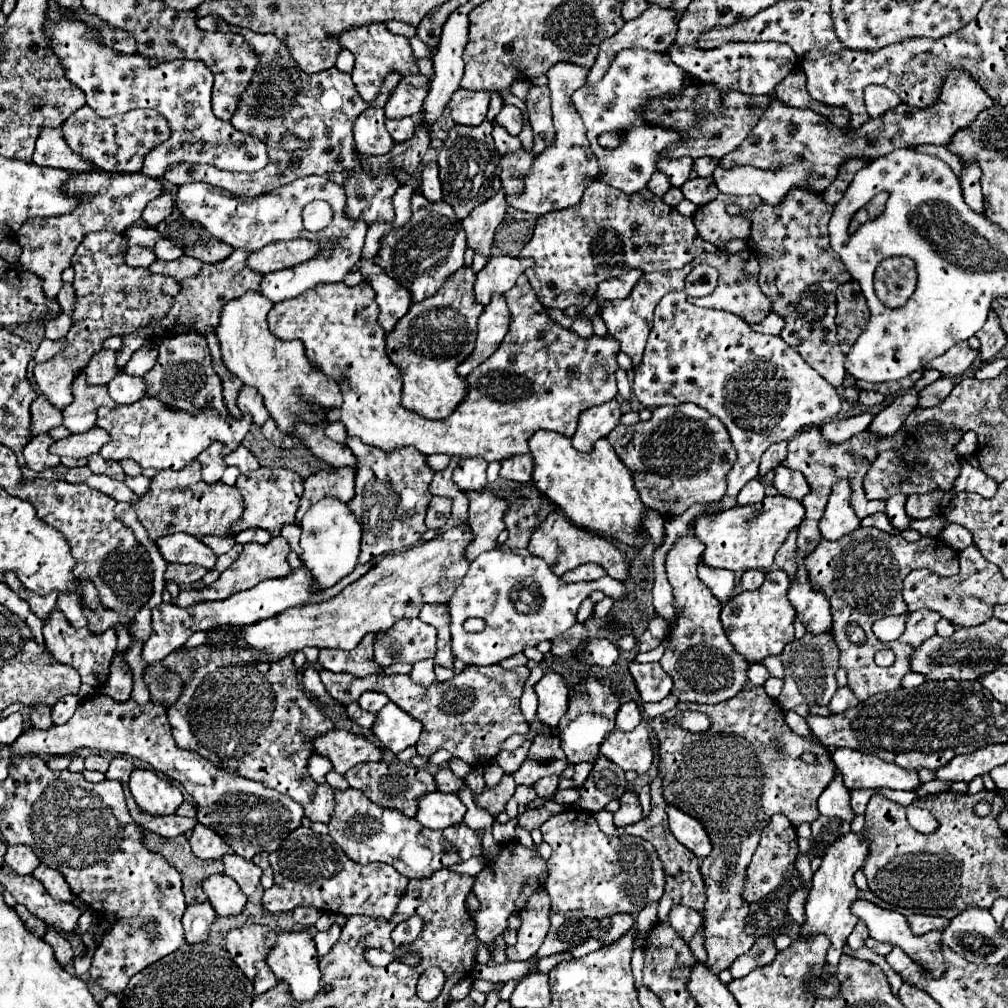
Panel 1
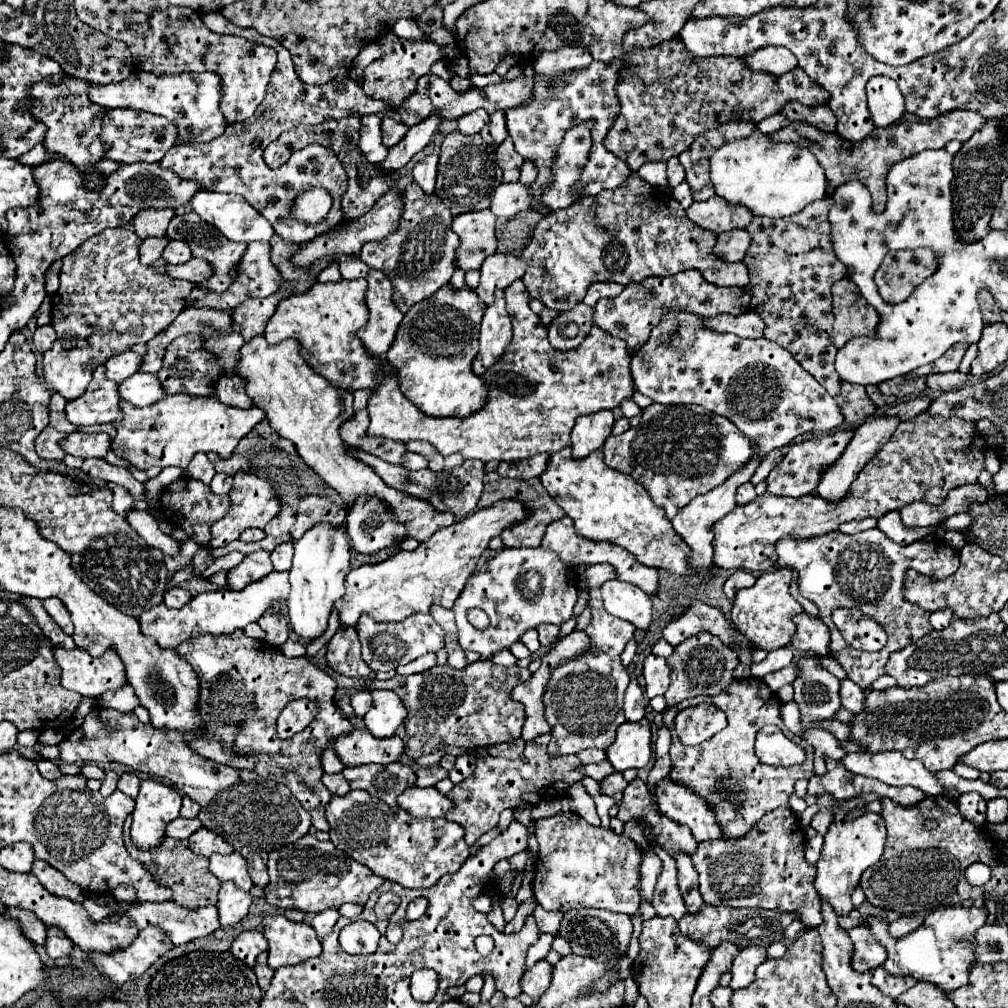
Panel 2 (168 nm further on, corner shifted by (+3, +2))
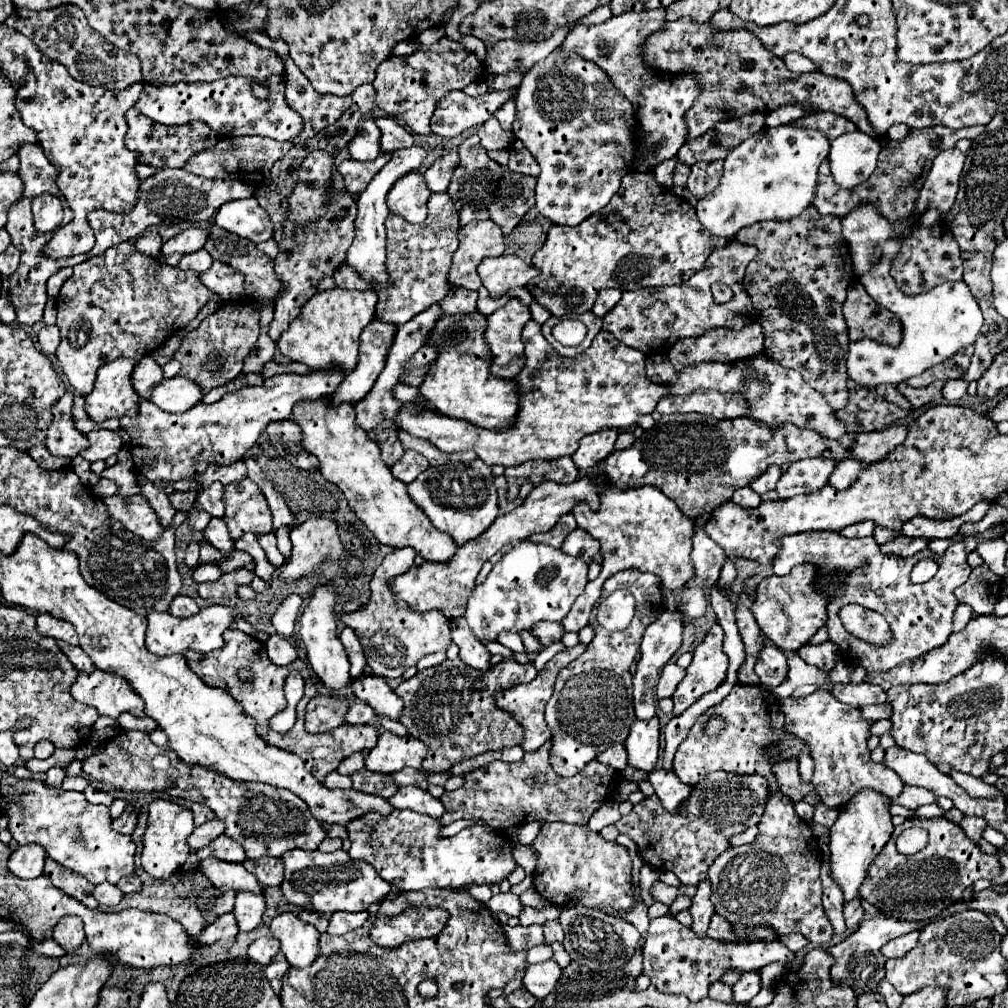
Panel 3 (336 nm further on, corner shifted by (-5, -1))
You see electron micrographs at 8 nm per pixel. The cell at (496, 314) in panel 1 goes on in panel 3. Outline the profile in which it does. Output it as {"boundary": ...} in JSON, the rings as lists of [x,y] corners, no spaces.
{"boundary":[[[511,299],[505,307],[497,309],[487,319],[487,343],[493,353],[491,373],[503,379],[513,379],[523,367],[523,341],[521,331],[529,321],[529,307],[519,299]]]}

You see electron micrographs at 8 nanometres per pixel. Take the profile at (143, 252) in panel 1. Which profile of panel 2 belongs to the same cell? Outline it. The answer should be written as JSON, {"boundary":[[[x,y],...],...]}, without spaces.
{"boundary":[[[167,236],[165,238],[145,238],[145,240],[141,240],[141,252],[139,252],[141,264],[151,266],[155,260],[159,260],[161,252],[167,244],[169,244]]]}

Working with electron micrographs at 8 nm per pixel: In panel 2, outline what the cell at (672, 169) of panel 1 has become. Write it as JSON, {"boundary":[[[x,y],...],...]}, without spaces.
{"boundary":[[[673,156],[667,160],[667,180],[669,180],[669,186],[675,188],[677,184],[681,184],[685,180],[685,168],[681,166],[679,158]]]}

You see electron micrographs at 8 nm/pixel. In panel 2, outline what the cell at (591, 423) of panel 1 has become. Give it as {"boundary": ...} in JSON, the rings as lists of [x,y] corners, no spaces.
{"boundary":[[[601,410],[593,416],[579,416],[571,432],[573,458],[585,458],[593,450],[599,450],[605,438],[611,434],[615,416],[613,410]]]}

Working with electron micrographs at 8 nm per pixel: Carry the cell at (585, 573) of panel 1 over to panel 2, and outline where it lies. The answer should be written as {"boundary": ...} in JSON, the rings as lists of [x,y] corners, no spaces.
{"boundary":[[[591,564],[581,574],[581,580],[585,580],[589,594],[595,596],[595,608],[591,608],[593,618],[591,624],[585,628],[585,632],[591,636],[593,652],[557,666],[547,684],[543,700],[545,716],[555,742],[555,750],[549,750],[551,756],[579,754],[587,748],[607,748],[615,740],[615,730],[625,722],[623,696],[629,686],[629,674],[621,664],[619,654],[623,652],[625,644],[633,638],[637,628],[605,612],[599,588],[611,578],[615,578],[615,572],[609,564]]]}

